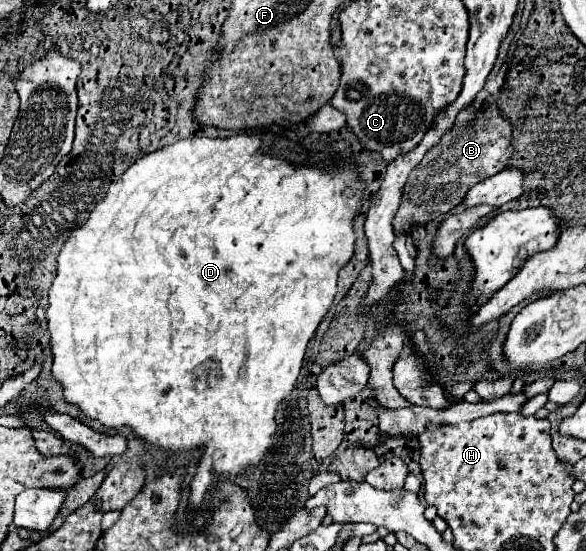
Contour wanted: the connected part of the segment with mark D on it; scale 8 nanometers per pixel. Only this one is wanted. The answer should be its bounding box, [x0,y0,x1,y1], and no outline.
[47,134,363,528]

